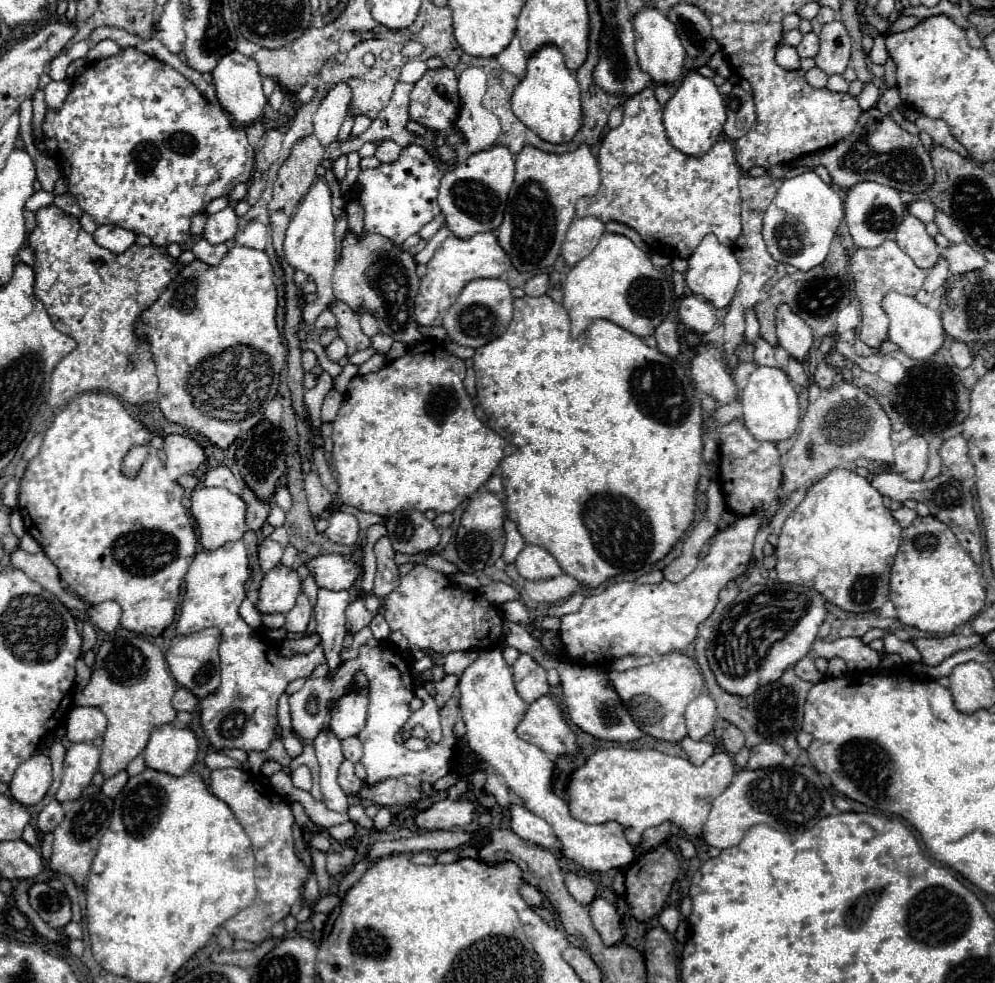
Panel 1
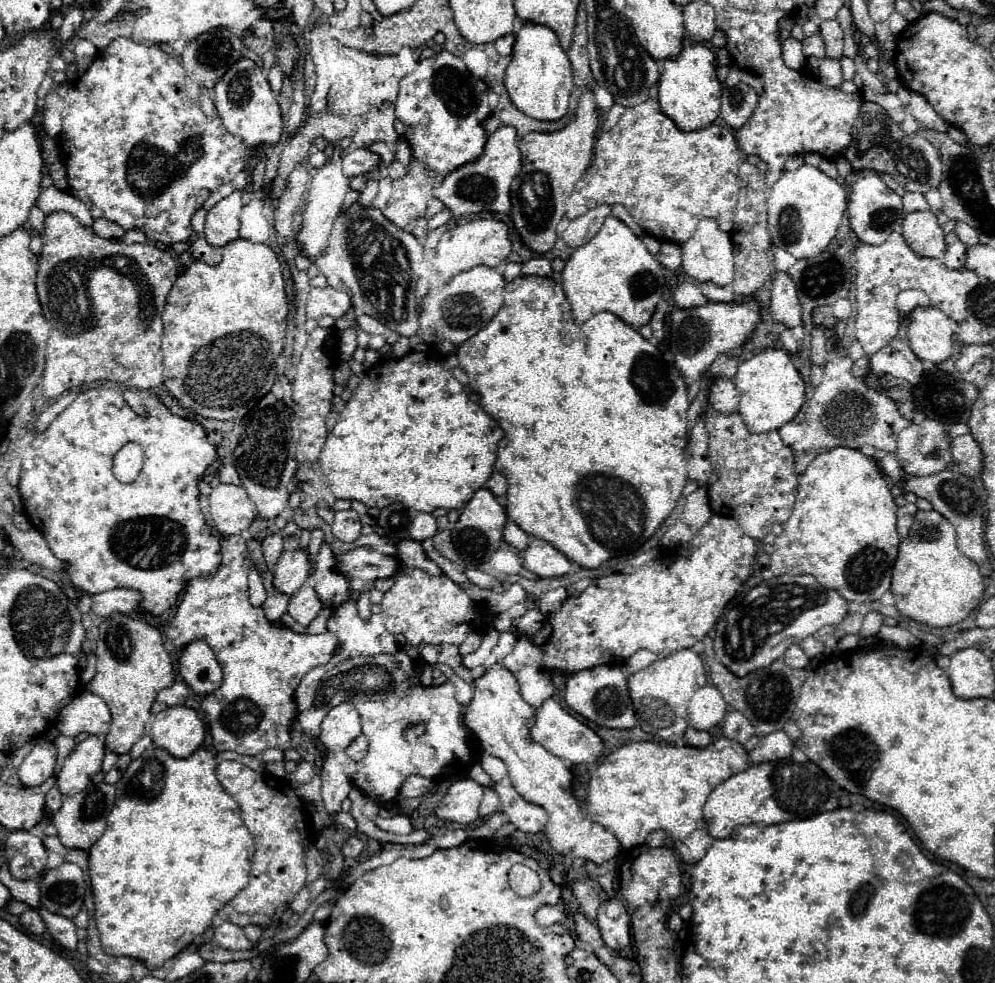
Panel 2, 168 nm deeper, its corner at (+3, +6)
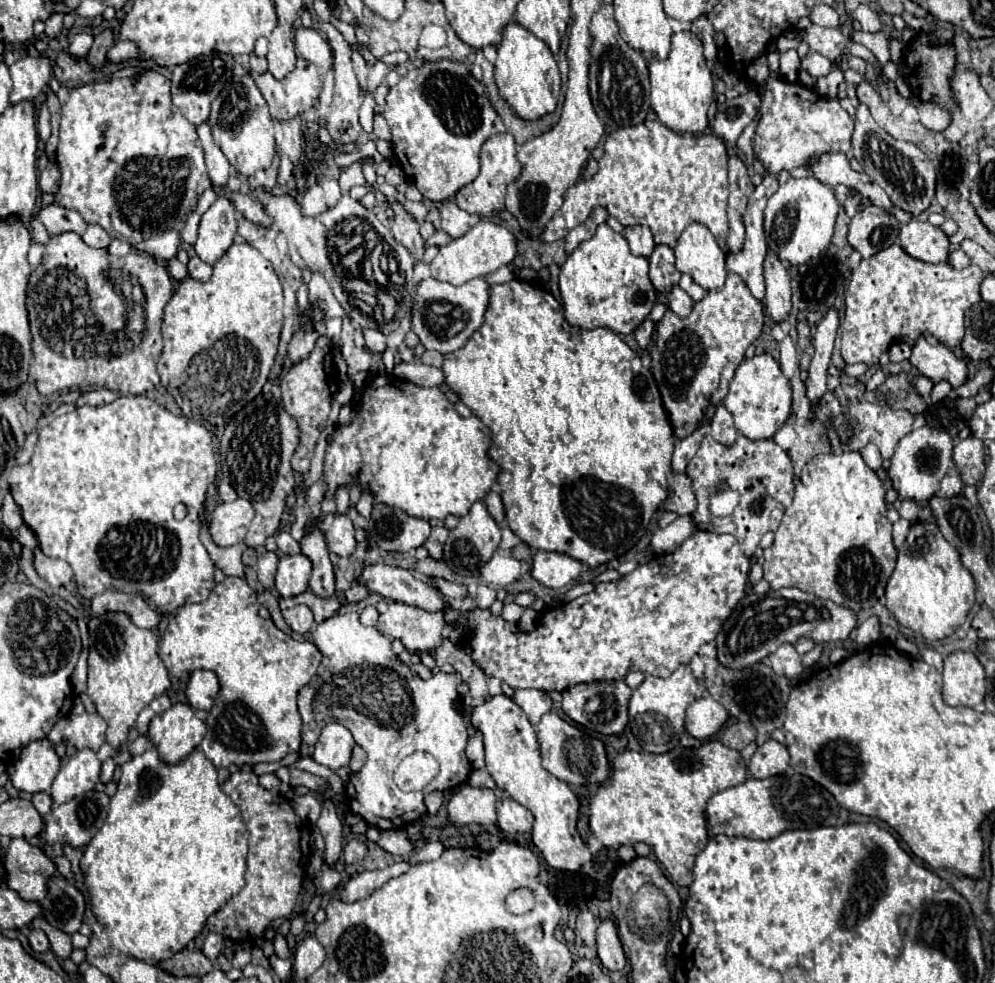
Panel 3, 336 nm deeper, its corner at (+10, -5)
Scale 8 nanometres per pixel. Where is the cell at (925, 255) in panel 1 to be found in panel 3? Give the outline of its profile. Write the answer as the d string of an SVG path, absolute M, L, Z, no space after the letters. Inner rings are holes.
M911 220L899 230L901 248L923 262L947 262L949 256L949 238L941 232L941 228L931 226L923 220Z

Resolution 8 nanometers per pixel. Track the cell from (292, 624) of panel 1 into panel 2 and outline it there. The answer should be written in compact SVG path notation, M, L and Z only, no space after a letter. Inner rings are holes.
M302 587L298 589L292 597L290 597L290 607L288 607L288 613L302 625L308 625L316 615L318 611L322 609L322 601L320 597L316 595L316 591L312 587Z

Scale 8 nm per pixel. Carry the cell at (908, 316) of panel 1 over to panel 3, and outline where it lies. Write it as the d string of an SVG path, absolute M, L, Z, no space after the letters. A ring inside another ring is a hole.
M921 334L911 348L911 364L919 374L927 376L931 382L947 380L951 386L959 386L967 378L967 366L959 360L945 344L941 344L931 334Z

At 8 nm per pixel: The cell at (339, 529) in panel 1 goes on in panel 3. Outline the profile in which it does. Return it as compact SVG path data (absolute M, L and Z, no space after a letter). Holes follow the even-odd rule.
M335 516L331 528L325 534L327 546L337 556L351 556L355 552L353 522L347 516Z

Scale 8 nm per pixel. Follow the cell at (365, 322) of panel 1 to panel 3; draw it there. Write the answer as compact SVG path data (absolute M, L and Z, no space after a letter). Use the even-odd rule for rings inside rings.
M363 330L365 346L371 352L383 352L385 350L385 336L379 330Z

